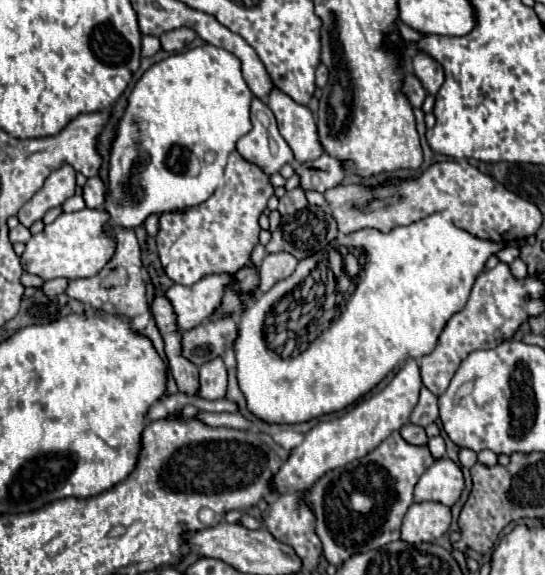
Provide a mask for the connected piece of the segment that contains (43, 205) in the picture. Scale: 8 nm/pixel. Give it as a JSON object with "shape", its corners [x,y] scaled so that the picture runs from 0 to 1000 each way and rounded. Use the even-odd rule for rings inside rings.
{"shape":[[[114,285],[114,292],[99,296],[84,310],[81,323],[55,344],[55,351],[48,351],[37,362],[33,369],[37,390],[55,397],[66,383],[77,383],[92,362],[114,358],[117,348],[136,341],[136,330],[139,330],[139,299],[128,285]]]}

